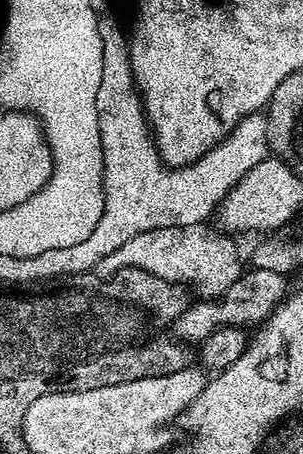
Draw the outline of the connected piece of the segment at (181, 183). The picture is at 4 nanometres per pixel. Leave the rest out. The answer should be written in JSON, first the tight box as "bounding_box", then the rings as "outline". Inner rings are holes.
{"bounding_box":[20,17,270,281],"outline":[[[111,17],[101,23],[103,41],[103,77],[99,77],[97,116],[103,145],[103,189],[105,204],[103,217],[95,225],[95,233],[79,245],[67,249],[48,251],[34,259],[20,260],[22,280],[44,281],[58,279],[60,275],[80,275],[94,270],[97,262],[121,245],[147,230],[167,229],[169,226],[199,226],[208,224],[225,200],[225,195],[237,184],[247,169],[255,169],[259,161],[270,154],[267,141],[267,125],[264,114],[249,115],[239,121],[230,135],[203,157],[186,167],[168,167],[157,152],[157,144],[149,122],[145,119],[145,107],[141,104],[141,92],[133,80],[129,60],[129,44],[126,32],[121,32],[117,19]]]}

